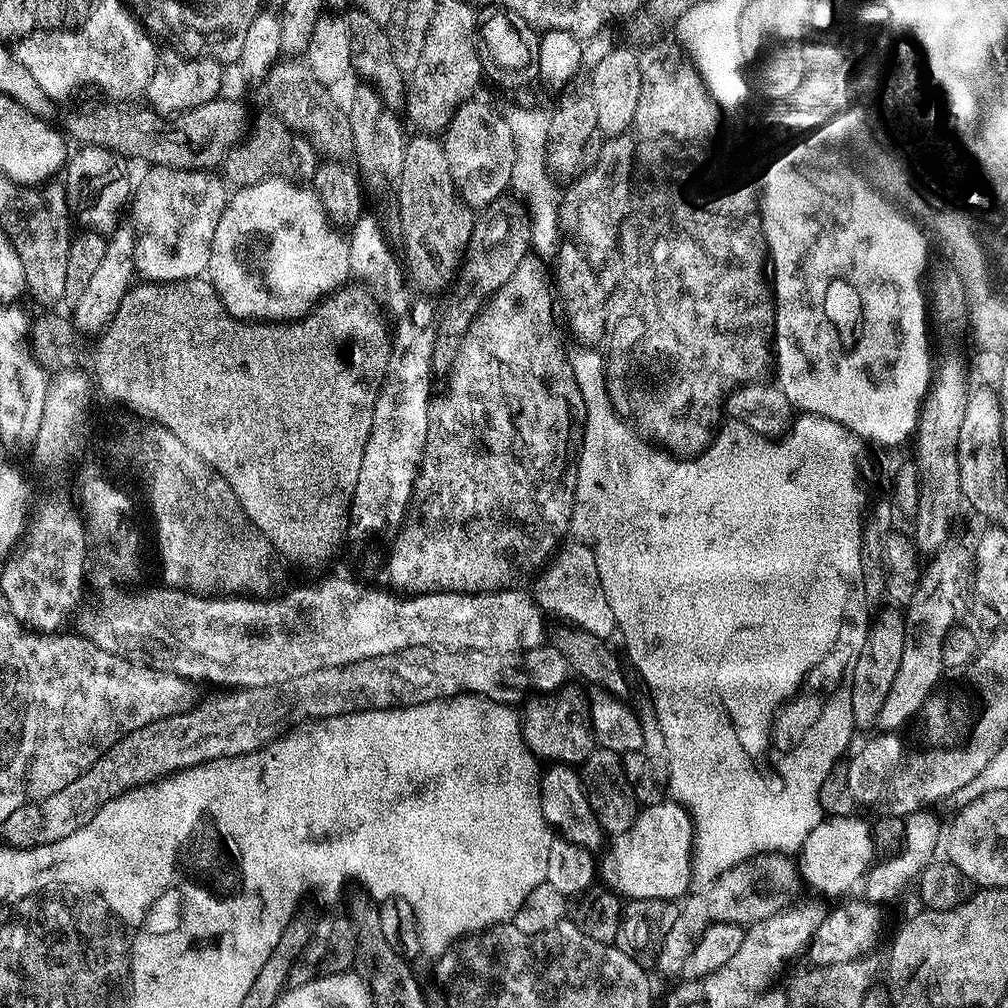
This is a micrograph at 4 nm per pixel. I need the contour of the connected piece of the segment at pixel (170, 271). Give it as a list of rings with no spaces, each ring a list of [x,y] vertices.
[[[152,166],[147,171],[130,200],[130,223],[136,232],[136,272],[154,284],[203,277],[218,218],[222,218],[222,210],[228,205],[229,185],[212,170]]]

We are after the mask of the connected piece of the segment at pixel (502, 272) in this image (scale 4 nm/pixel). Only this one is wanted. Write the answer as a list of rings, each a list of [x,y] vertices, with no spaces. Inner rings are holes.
[[[505,194],[479,213],[472,230],[472,241],[468,244],[463,261],[458,269],[458,279],[449,291],[446,308],[439,317],[440,325],[434,342],[433,369],[444,374],[458,358],[458,350],[466,338],[474,320],[483,311],[484,303],[493,293],[505,285],[520,263],[530,252],[531,234],[525,205],[519,199],[511,200]],[[460,280],[460,281],[459,281]]]

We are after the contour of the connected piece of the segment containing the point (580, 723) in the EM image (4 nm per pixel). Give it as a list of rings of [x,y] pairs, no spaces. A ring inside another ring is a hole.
[[[568,691],[544,694],[539,698],[529,699],[523,705],[524,744],[537,761],[579,766],[591,754],[592,749],[597,747],[592,733],[587,695],[583,691],[581,693]]]

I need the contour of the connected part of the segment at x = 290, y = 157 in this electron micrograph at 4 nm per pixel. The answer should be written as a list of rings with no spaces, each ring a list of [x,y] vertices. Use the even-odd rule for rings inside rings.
[[[267,114],[256,124],[256,129],[249,131],[240,143],[235,144],[224,155],[222,176],[229,185],[245,188],[270,178],[308,182],[315,177],[318,167],[316,151],[305,136],[300,136],[283,124],[280,117]]]

